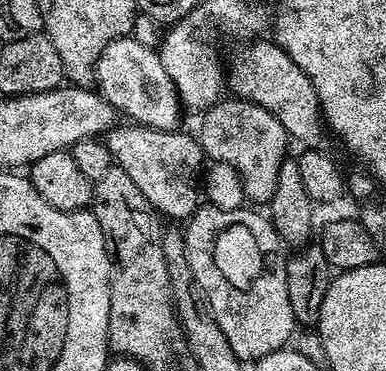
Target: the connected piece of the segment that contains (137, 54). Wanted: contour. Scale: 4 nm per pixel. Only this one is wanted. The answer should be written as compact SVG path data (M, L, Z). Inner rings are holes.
M131 37L110 41L96 61L95 86L99 94L121 116L129 115L131 122L163 131L173 130L180 119L182 105L178 100L176 86L166 73L159 54L146 45L138 45Z

